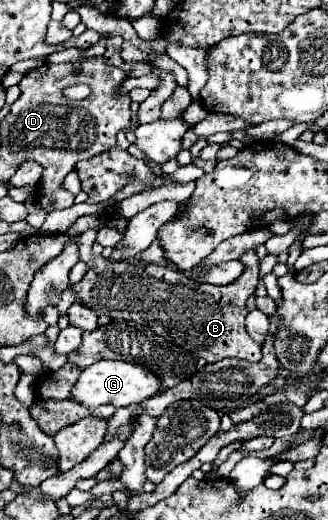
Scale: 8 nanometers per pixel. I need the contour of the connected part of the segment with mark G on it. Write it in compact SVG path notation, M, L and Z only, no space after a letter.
M96 361L90 367L86 367L78 381L74 383L70 391L70 399L78 405L84 405L88 409L96 409L100 405L114 405L114 407L128 407L128 405L140 405L142 401L154 397L160 391L158 379L140 365L134 363L122 363L122 361Z

